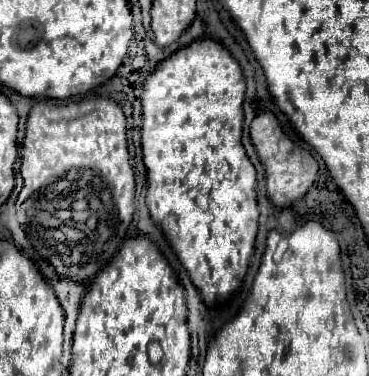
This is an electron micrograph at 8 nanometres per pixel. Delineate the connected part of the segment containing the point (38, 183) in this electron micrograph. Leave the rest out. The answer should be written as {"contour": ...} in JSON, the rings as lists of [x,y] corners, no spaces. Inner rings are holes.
{"contour":[[[97,97],[97,99],[83,99],[79,103],[69,103],[69,105],[49,105],[47,101],[39,101],[33,105],[29,119],[27,119],[27,133],[25,133],[25,141],[23,141],[23,153],[21,153],[21,175],[23,175],[23,189],[17,197],[17,219],[27,235],[27,239],[31,241],[31,245],[37,249],[37,253],[47,259],[59,277],[63,279],[71,279],[75,283],[89,283],[109,261],[111,257],[117,253],[117,249],[121,247],[125,233],[133,221],[133,213],[135,213],[135,177],[133,177],[133,169],[129,165],[129,151],[127,151],[127,123],[125,123],[125,115],[121,111],[121,107],[107,99],[107,97]]]}

